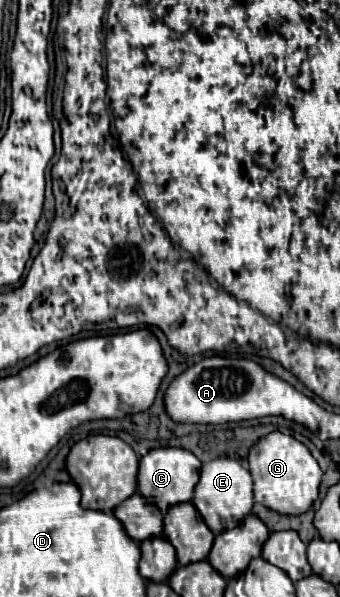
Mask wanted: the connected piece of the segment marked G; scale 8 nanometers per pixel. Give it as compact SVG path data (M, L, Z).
M270 433L262 437L248 455L250 473L254 479L254 501L266 505L268 509L282 515L300 515L310 509L310 505L318 499L318 487L322 479L322 471L316 459L310 455L306 445L296 441L292 435Z

